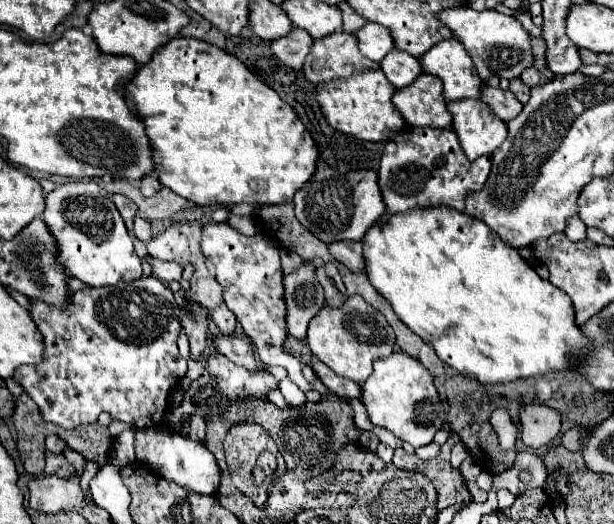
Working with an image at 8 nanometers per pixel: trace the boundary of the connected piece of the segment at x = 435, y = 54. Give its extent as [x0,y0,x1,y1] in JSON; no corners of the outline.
[419,38,481,100]

